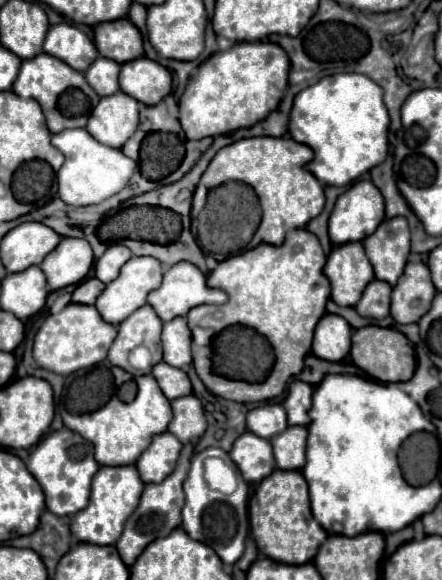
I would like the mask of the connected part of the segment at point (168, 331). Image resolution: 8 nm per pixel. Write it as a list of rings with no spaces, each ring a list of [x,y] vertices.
[[[173,318],[163,324],[163,360],[169,366],[183,368],[191,364],[191,330],[185,318]]]

